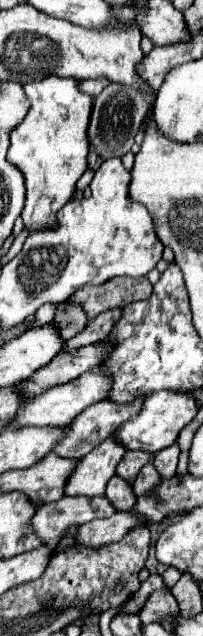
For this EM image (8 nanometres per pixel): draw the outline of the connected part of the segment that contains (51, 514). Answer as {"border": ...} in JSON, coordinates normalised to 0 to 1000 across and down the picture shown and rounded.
{"border":[[[315,780],[305,786],[217,792],[158,818],[158,827],[187,840],[217,843],[227,858],[266,865],[266,858],[315,843],[315,833],[365,824],[414,824],[463,814],[532,814],[571,805],[562,792],[502,783],[433,783],[433,780]]]}

